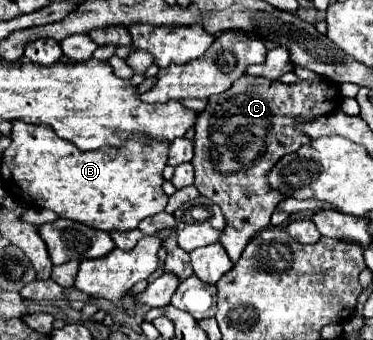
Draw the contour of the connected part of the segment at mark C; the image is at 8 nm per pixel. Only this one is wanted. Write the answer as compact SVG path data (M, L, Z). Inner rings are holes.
M244 75L228 91L208 99L206 109L196 121L192 165L196 189L200 195L218 203L228 221L220 243L234 263L240 259L246 243L268 227L270 215L284 199L282 193L276 193L276 189L268 185L268 171L278 159L310 143L310 137L296 129L294 117L308 121L334 113L340 105L340 87L326 77L284 85L280 81Z

